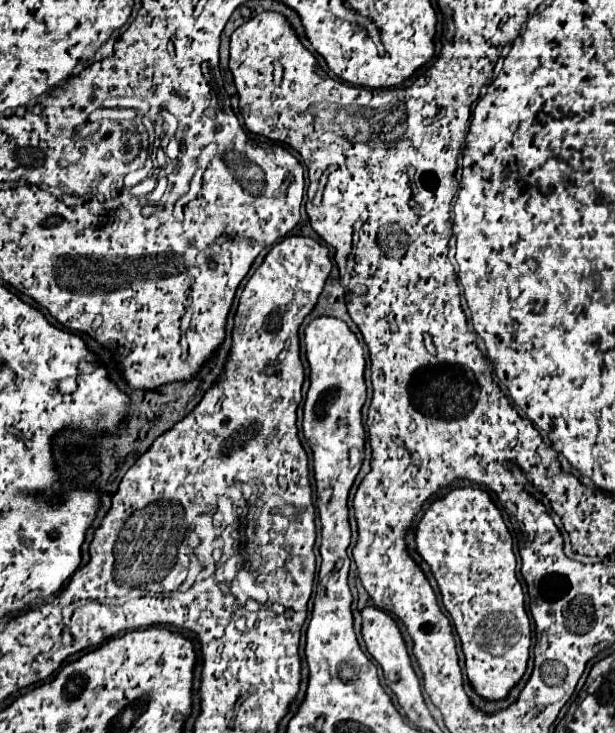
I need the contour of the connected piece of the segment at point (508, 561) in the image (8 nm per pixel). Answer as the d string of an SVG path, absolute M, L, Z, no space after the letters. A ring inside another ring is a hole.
M458 487L458 489L448 491L442 499L436 499L428 507L424 517L416 525L414 541L416 541L418 555L428 563L428 567L430 567L430 571L432 571L436 583L438 583L442 603L444 603L446 611L450 613L454 629L456 629L456 633L458 633L458 637L462 641L462 651L464 651L464 657L466 657L466 675L468 675L470 687L484 701L504 701L508 697L508 693L514 689L514 685L522 679L524 671L526 671L526 663L528 663L528 657L530 657L530 621L528 621L528 615L526 615L526 609L524 609L524 593L522 593L522 587L520 587L520 583L516 579L516 557L512 553L512 539L510 539L510 533L508 533L508 529L506 529L506 525L502 521L502 513L498 511L498 507L492 503L490 495L484 489L480 489L480 487Z

